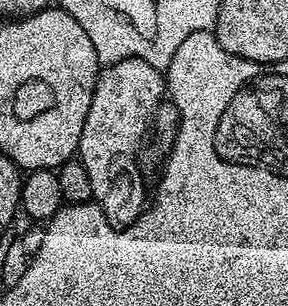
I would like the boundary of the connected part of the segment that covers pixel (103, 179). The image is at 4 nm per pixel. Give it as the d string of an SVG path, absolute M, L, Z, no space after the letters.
M125 58L100 69L99 79L93 88L93 104L89 104L89 116L85 116L85 128L81 128L77 158L83 161L83 170L91 185L90 197L99 206L106 225L116 228L132 226L148 205L149 190L143 187L143 174L139 171L139 145L151 126L151 113L158 108L159 97L164 97L164 94L164 71L153 68L153 64L140 58Z

